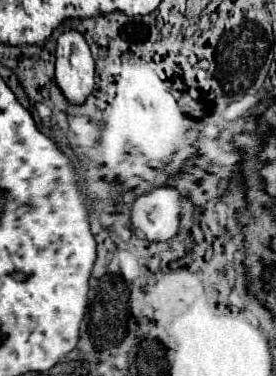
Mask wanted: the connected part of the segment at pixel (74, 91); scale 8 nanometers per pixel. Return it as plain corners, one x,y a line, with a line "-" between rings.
76,30
64,32
58,38
58,48
56,48
56,84
60,88
60,92
66,96
66,100
70,104
84,104
86,98
92,94
94,90
94,58
90,54
90,48
84,40
84,36

